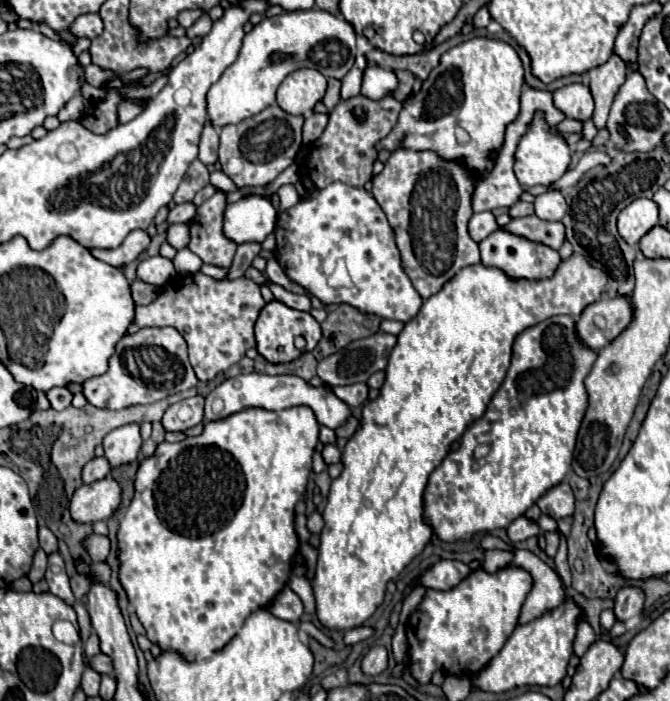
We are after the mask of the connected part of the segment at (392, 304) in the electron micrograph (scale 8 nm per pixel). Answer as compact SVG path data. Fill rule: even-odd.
M332 182L310 198L280 212L274 236L276 260L290 282L302 286L324 306L348 304L362 314L376 314L380 318L400 322L408 322L418 314L422 298L414 290L402 266L392 226L368 190L354 188L344 182ZM338 258L348 260L354 288L334 290L326 284L326 278L334 270Z

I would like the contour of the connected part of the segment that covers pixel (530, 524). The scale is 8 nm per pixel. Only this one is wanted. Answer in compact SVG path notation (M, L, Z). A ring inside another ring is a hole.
M520 516L516 518L510 526L508 526L508 536L512 542L520 542L520 540L528 540L530 536L538 536L540 534L540 528L534 520L526 518L526 516Z

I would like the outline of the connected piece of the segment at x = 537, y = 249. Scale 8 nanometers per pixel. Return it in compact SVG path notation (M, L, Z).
M498 228L496 232L492 232L488 238L484 238L480 242L480 254L482 254L484 266L496 266L512 278L528 278L528 280L552 276L556 266L562 260L560 254L556 250L552 250L550 246L544 246L540 242L532 242L528 238L520 238L520 236L504 230L504 228Z

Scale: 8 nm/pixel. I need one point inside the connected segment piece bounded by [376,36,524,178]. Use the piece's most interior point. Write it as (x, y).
(476, 86)

